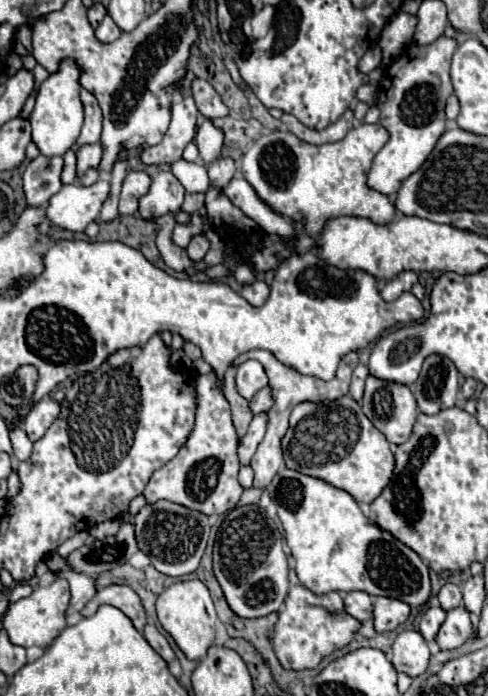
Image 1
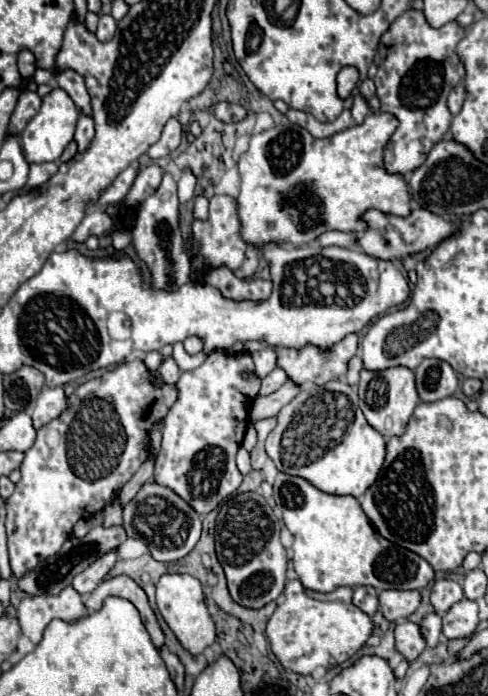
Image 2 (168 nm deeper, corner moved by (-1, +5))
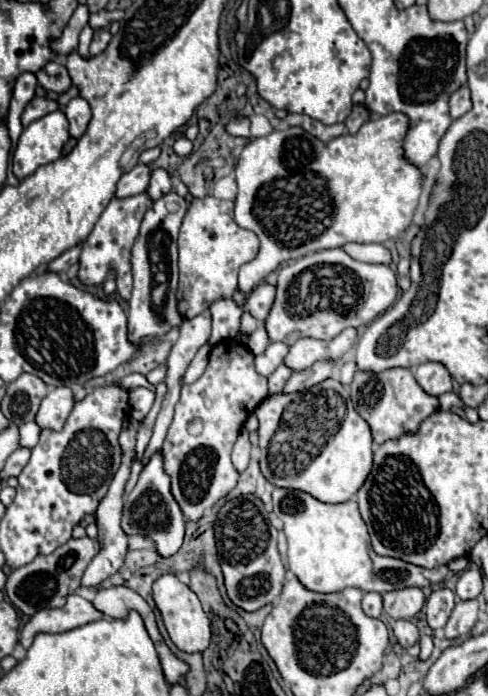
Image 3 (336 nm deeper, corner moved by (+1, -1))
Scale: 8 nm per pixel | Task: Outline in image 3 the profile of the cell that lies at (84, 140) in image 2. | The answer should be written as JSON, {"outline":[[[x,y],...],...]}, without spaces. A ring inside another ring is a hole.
{"outline":[[[75,97],[65,107],[65,115],[69,119],[69,133],[71,133],[71,137],[79,139],[87,131],[87,125],[89,125],[89,119],[91,119],[89,103],[83,97]]]}

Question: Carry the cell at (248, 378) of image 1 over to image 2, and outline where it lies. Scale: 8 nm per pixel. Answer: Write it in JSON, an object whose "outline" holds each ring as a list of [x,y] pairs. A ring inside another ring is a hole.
{"outline":[[[265,347],[265,349],[261,349],[261,351],[255,351],[251,357],[253,357],[253,361],[255,361],[255,373],[257,373],[261,379],[277,367],[275,347]]]}

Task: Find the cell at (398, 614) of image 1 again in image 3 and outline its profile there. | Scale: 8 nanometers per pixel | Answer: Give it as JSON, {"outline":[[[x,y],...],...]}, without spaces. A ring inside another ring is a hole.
{"outline":[[[417,587],[383,593],[383,611],[393,621],[415,617],[421,611],[423,603],[425,603],[423,591]]]}

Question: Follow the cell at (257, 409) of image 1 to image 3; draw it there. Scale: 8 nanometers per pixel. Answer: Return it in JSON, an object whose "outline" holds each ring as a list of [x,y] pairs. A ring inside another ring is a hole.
{"outline":[[[279,365],[279,367],[269,375],[269,395],[281,393],[281,389],[283,389],[283,385],[287,383],[287,379],[289,379],[291,373],[293,373],[293,371],[291,371],[289,367]]]}

